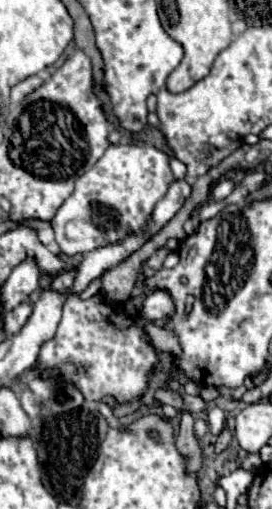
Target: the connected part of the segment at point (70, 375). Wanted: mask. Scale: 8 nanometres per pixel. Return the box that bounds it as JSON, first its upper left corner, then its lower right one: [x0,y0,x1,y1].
[37,290,175,402]

